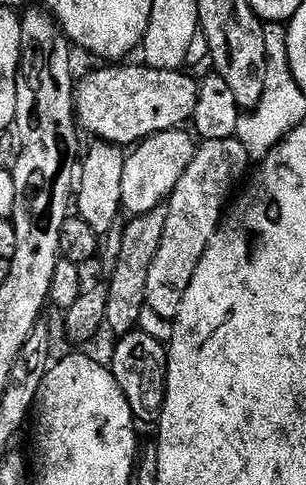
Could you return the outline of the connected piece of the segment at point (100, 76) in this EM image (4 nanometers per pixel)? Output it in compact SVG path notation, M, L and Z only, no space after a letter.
M100 66L97 72L92 72L88 76L88 80L80 80L76 86L76 118L79 127L92 135L97 141L105 144L114 144L117 146L135 146L140 143L141 140L145 140L147 136L153 136L159 132L165 132L171 128L179 128L187 125L192 119L194 114L194 106L198 106L198 94L200 93L200 86L197 77L187 76L187 71L177 70L171 72L170 70L162 70L161 68L149 68L147 66L139 66L140 68L120 68L124 66Z

